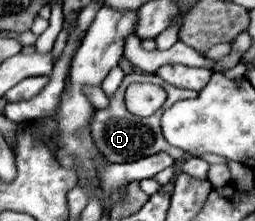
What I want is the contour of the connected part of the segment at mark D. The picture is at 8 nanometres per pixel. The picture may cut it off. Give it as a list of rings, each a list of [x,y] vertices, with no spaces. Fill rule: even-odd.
[[[134,72],[134,74],[128,74],[128,76],[124,76],[124,80],[122,80],[120,88],[116,90],[116,94],[110,98],[110,106],[108,106],[106,110],[96,110],[96,114],[94,114],[92,122],[90,122],[92,138],[94,138],[98,150],[104,154],[104,158],[106,158],[108,162],[134,162],[134,160],[140,160],[140,158],[144,158],[144,156],[150,156],[150,154],[156,154],[156,152],[162,152],[162,150],[168,152],[174,160],[180,162],[180,160],[184,158],[184,152],[178,150],[176,146],[170,146],[170,144],[166,142],[166,138],[162,136],[160,118],[162,118],[164,110],[168,110],[174,102],[184,100],[184,98],[196,98],[196,96],[198,96],[198,94],[196,94],[194,90],[182,90],[182,88],[170,86],[170,84],[166,84],[162,78],[158,78],[156,74],[136,74],[136,72]],[[132,82],[152,82],[152,84],[160,84],[160,86],[166,90],[168,98],[166,98],[164,106],[162,106],[154,116],[150,116],[150,118],[138,118],[138,116],[128,114],[128,108],[126,108],[126,104],[124,104],[124,92],[126,92],[128,84],[132,84]]]

